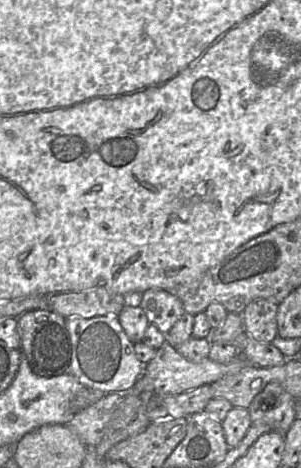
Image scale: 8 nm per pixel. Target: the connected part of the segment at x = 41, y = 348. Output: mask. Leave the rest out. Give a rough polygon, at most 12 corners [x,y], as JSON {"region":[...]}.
{"region":[[46,309],[17,318],[20,350],[32,372],[68,372],[65,318]]}

